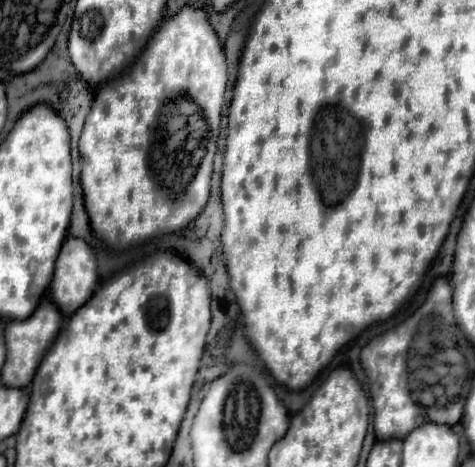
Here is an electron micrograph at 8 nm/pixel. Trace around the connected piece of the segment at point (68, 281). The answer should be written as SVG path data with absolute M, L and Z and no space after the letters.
M68 237L60 249L60 255L56 259L56 269L54 269L54 279L52 279L52 285L50 285L50 295L52 295L52 301L56 303L56 307L60 307L62 315L74 315L94 293L94 287L96 287L96 279L98 279L98 273L96 273L96 259L90 251L90 247L82 241L82 239L74 239L74 237Z

